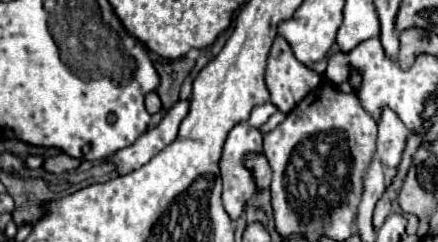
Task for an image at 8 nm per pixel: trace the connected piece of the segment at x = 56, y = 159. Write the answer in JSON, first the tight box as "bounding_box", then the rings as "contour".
{"bounding_box":[43,154,81,174],"contour":[[[59,154],[59,156],[53,156],[53,158],[47,158],[43,168],[47,172],[53,172],[53,174],[61,174],[61,172],[67,172],[67,170],[73,170],[77,168],[81,162],[75,160],[75,158],[69,158],[67,154]]]}

